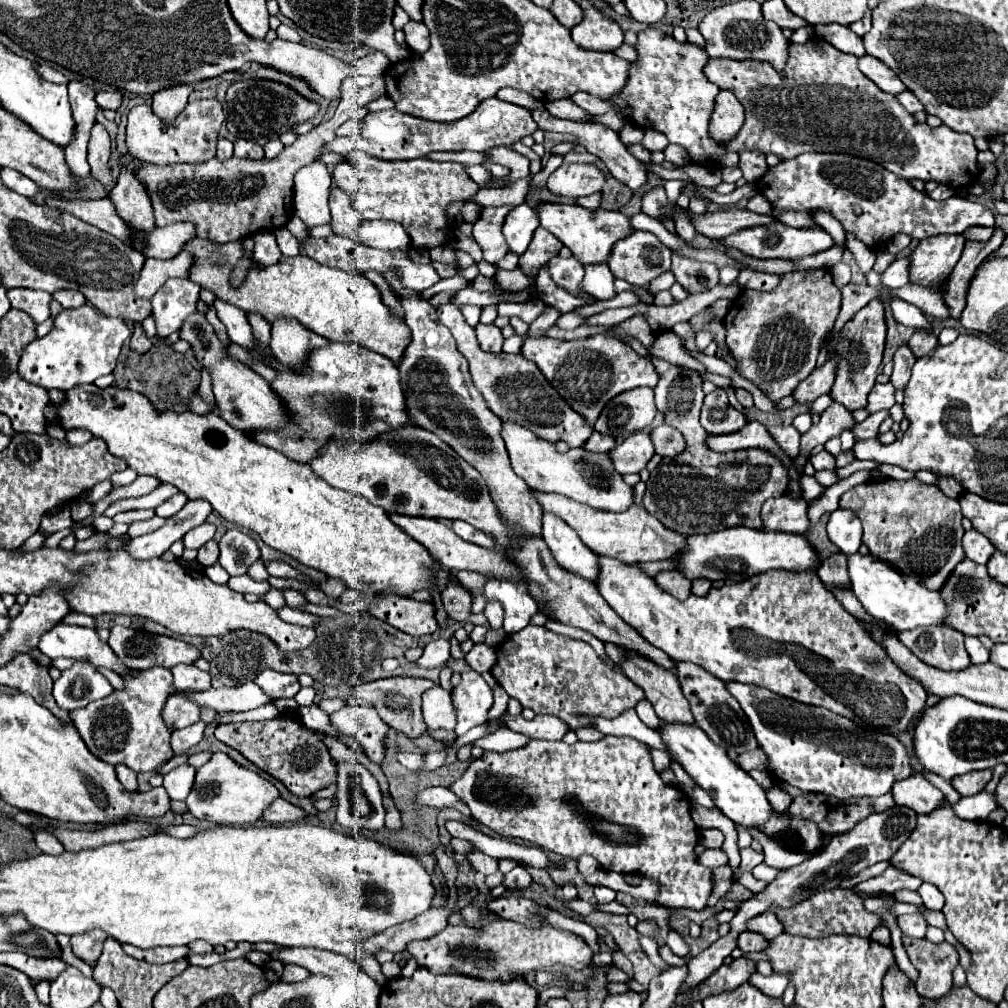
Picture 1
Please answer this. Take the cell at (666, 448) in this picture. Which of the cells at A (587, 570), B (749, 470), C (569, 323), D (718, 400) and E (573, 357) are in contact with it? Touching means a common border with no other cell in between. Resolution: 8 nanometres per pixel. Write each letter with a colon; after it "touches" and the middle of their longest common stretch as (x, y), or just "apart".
A: apart
B: touches (682, 437)
C: apart
D: apart
E: apart

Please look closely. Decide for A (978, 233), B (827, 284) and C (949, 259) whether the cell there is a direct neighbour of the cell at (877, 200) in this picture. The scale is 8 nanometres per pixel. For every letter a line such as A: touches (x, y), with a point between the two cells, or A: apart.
A: touches (977, 225)
B: apart
C: touches (941, 234)

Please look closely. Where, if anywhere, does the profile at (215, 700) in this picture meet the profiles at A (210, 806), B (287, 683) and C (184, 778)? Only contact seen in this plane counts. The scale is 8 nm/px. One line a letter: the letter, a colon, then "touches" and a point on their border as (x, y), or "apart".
A: apart
B: touches (269, 695)
C: apart

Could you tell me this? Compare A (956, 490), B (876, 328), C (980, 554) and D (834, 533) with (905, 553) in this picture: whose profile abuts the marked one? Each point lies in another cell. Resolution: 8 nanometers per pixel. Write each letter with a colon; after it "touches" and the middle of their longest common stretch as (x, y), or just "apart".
A: touches (944, 493)
B: apart
C: touches (962, 544)
D: touches (857, 520)

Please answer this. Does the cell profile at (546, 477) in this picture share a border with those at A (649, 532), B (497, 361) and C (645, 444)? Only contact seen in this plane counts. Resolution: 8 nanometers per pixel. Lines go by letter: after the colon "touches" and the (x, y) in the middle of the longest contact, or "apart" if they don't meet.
A: touches (582, 502)
B: touches (530, 431)
C: touches (612, 465)

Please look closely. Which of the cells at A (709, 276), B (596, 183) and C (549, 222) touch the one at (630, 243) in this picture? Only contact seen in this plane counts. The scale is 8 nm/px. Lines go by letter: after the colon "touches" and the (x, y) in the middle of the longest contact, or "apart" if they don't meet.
A: touches (671, 259)
B: apart
C: touches (616, 242)

